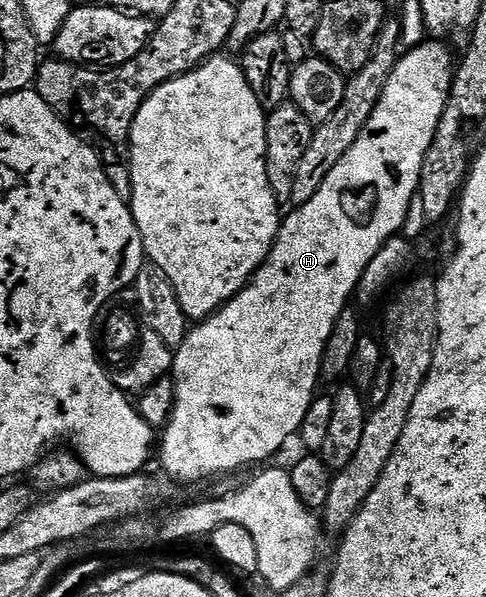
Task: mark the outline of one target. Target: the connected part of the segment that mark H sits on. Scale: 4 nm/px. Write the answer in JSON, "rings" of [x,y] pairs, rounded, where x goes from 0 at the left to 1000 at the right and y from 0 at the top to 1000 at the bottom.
{"rings":[[[883,70],[891,72],[866,72],[860,79],[846,80],[835,92],[831,87],[819,97],[813,116],[800,124],[796,142],[780,162],[780,176],[772,176],[772,189],[763,189],[747,223],[739,223],[730,243],[722,243],[722,250],[714,250],[714,256],[706,256],[698,276],[689,276],[689,283],[681,283],[681,290],[673,290],[673,303],[665,303],[665,310],[656,310],[648,330],[640,330],[640,337],[617,342],[603,350],[611,353],[599,355],[597,360],[593,355],[580,365],[578,382],[570,385],[570,405],[564,407],[558,424],[545,432],[541,446],[514,467],[512,476],[475,506],[459,509],[430,533],[412,536],[391,553],[377,578],[362,583],[352,616],[352,633],[360,645],[356,697],[350,698],[346,712],[335,717],[333,729],[340,730],[333,735],[329,730],[327,735],[331,776],[340,781],[342,792],[337,791],[337,794],[350,804],[356,801],[366,802],[372,809],[414,809],[420,802],[434,801],[436,796],[463,796],[469,789],[488,789],[494,782],[516,781],[519,776],[539,774],[537,777],[543,777],[553,772],[543,772],[543,769],[558,767],[601,729],[605,734],[617,724],[623,698],[632,698],[632,685],[656,655],[652,642],[656,643],[660,635],[665,585],[673,578],[673,564],[681,564],[681,551],[689,551],[689,538],[698,531],[698,524],[706,524],[714,518],[716,508],[710,506],[741,482],[747,457],[755,451],[755,444],[763,444],[772,424],[780,424],[780,417],[788,417],[794,404],[811,399],[823,389],[817,385],[831,377],[833,365],[842,360],[842,345],[848,340],[852,345],[854,335],[860,332],[858,312],[870,290],[874,258],[879,250],[887,250],[887,236],[895,229],[895,216],[912,196],[912,183],[924,168],[924,151],[936,124],[936,92],[932,99],[930,89],[907,74],[914,70]]]}

